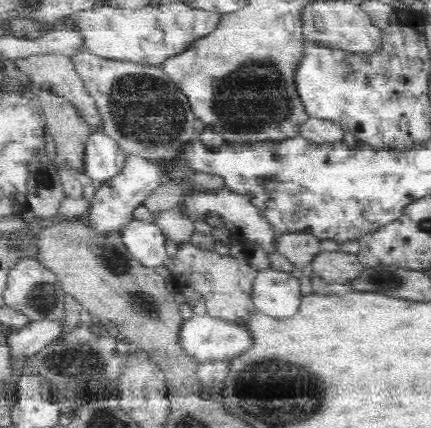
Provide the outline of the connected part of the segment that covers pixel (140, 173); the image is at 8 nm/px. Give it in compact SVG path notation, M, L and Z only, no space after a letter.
M129 156L122 172L101 182L100 187L96 188L93 199L90 202L90 208L88 208L86 216L82 219L84 225L96 237L108 237L118 233L126 222L130 222L133 219L134 210L144 204L150 192L158 185L160 185L160 167L146 159Z

